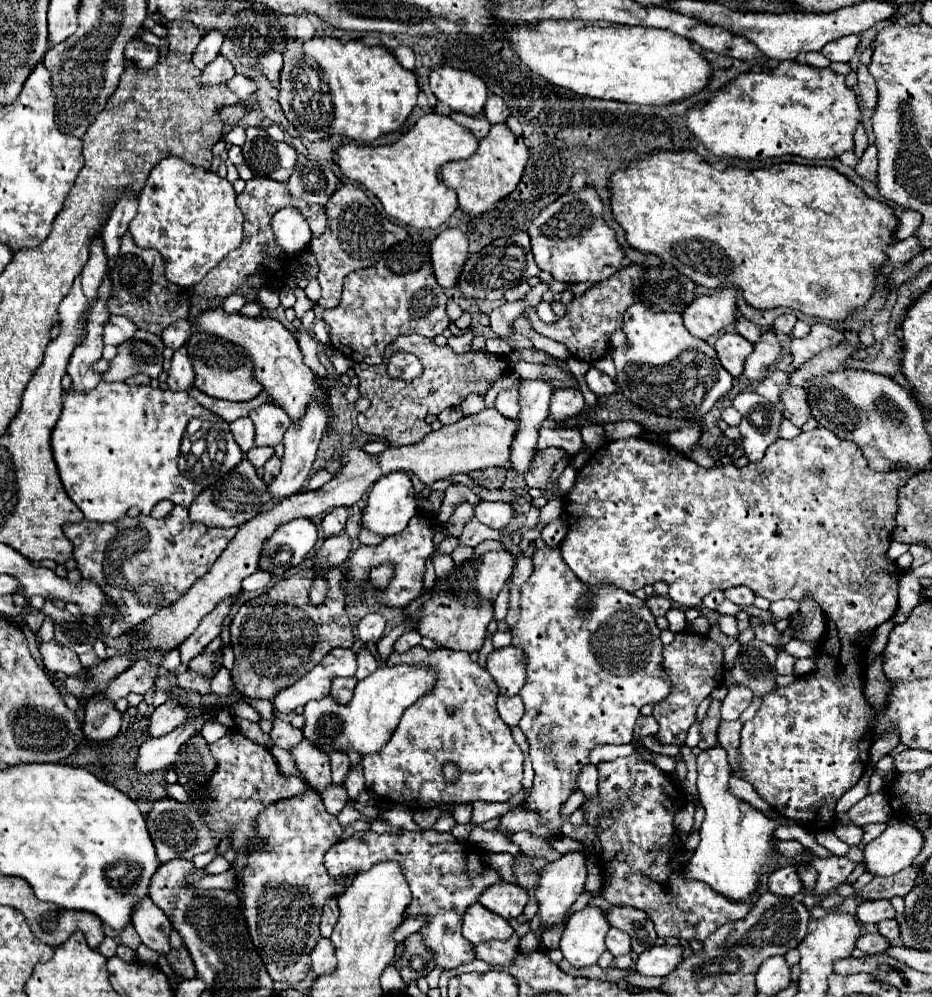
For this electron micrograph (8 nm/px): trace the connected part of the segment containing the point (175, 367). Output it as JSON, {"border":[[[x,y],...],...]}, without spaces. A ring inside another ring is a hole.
{"border":[[[181,347],[173,353],[167,385],[169,385],[171,391],[185,391],[187,387],[193,385],[193,377],[195,377],[195,373],[193,373],[191,361],[187,357],[187,349]]]}

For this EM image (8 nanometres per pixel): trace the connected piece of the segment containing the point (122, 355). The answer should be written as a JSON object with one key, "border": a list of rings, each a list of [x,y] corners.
{"border":[[[137,331],[129,341],[117,347],[117,355],[109,361],[109,369],[101,375],[103,381],[125,381],[137,373],[157,379],[163,365],[163,341],[159,335]]]}

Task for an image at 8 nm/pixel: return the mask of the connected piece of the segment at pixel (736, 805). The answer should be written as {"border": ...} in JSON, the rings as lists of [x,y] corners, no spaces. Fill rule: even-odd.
{"border":[[[721,745],[705,749],[697,755],[697,773],[699,803],[703,805],[707,815],[699,829],[701,843],[685,869],[687,877],[707,883],[709,887],[727,895],[733,901],[747,899],[747,895],[751,895],[757,889],[757,881],[765,871],[765,865],[771,861],[769,839],[773,831],[781,825],[802,824],[785,817],[769,819],[759,809],[733,795],[729,791],[729,779],[733,771],[727,761],[727,751]]]}

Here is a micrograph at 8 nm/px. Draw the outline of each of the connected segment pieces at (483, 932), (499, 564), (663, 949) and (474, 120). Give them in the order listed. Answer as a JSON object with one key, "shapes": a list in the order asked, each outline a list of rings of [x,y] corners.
{"shapes":[[[[473,903],[463,915],[463,937],[471,943],[491,941],[491,939],[509,939],[513,927],[501,915],[495,915],[481,903]]],[[[489,551],[483,555],[483,565],[477,569],[475,595],[477,601],[495,601],[497,593],[511,575],[511,553],[509,551]]],[[[655,945],[647,951],[643,951],[635,961],[635,971],[645,977],[665,977],[671,973],[677,963],[681,963],[681,947],[669,947],[669,945]]],[[[451,113],[451,117],[453,117],[459,125],[467,127],[469,131],[473,131],[473,135],[475,135],[477,139],[487,137],[487,133],[489,133],[489,129],[491,129],[491,123],[487,123],[487,117],[485,117],[483,113],[473,115],[473,117],[467,117],[467,115],[453,115],[453,113]]]]}

